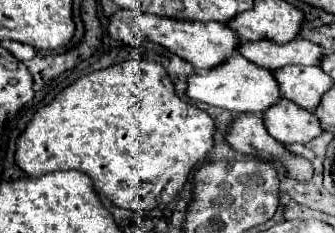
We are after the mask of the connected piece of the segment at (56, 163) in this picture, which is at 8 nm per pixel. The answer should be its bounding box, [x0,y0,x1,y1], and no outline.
[17,60,217,210]

